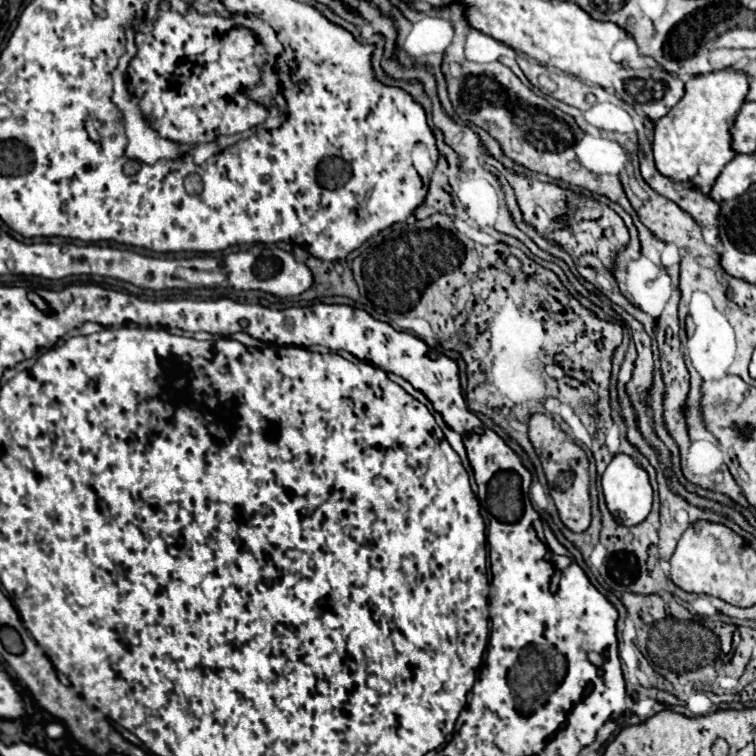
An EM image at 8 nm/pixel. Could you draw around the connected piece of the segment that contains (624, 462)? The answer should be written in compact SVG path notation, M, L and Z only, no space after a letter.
M618 454L612 458L608 464L606 472L602 474L602 490L604 490L604 500L610 510L610 514L616 518L618 524L624 526L636 526L646 520L652 508L652 488L648 482L648 474L640 468L636 460L632 460L626 454Z

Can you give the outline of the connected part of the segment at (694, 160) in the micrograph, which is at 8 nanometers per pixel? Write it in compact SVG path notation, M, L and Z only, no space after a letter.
M734 70L684 78L684 96L680 102L664 118L654 122L654 162L662 176L680 184L692 184L702 192L712 188L720 170L736 156L730 146L728 128L744 102L748 82L746 74Z

